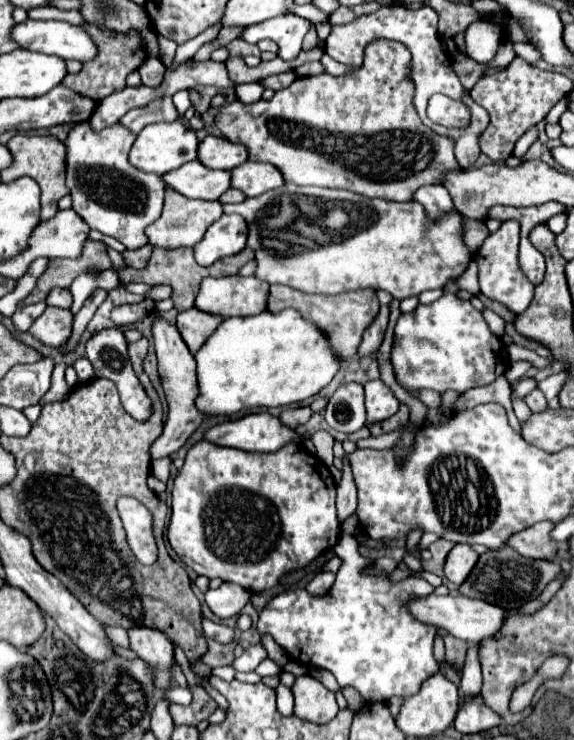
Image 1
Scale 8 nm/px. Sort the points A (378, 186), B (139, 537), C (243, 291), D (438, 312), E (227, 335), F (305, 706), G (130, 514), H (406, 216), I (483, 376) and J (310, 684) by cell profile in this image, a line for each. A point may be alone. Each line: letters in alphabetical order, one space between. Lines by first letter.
A
B G
C
D I
E
F J
H

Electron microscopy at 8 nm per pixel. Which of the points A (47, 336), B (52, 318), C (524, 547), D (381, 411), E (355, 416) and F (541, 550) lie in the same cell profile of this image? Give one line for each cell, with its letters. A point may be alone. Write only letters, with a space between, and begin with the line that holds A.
A B
C F
D
E

